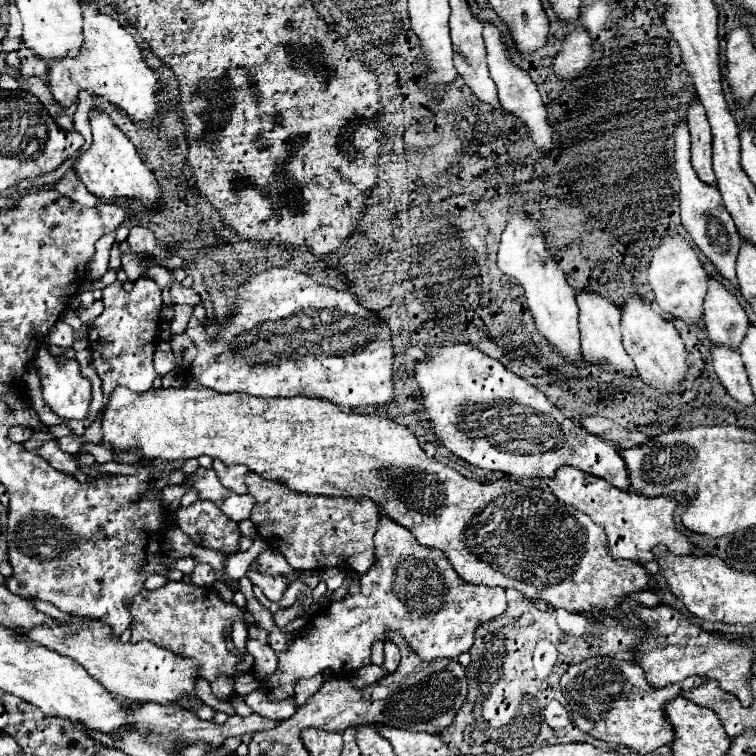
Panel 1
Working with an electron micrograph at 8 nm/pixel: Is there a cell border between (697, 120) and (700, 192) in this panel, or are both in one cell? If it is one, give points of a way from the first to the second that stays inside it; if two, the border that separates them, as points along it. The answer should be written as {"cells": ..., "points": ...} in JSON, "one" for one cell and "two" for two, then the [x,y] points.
{"cells":"two","points":[[687,119],[691,136],[692,168],[694,168],[694,172],[696,172],[700,180],[703,180],[708,184],[715,184]]}

